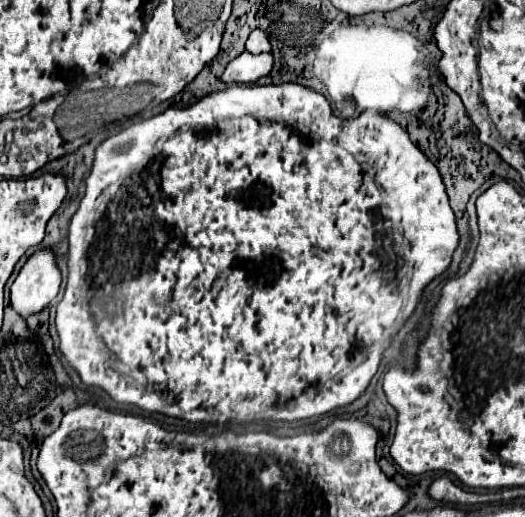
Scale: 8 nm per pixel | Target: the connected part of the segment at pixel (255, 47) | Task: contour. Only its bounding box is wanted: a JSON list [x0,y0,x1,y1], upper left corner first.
[246,28,270,54]

